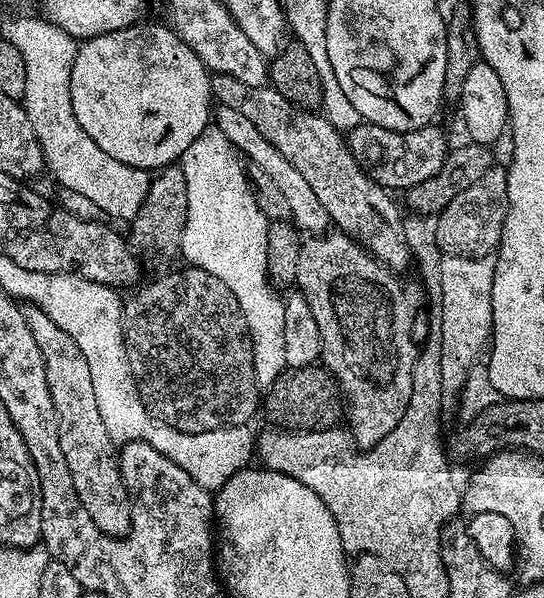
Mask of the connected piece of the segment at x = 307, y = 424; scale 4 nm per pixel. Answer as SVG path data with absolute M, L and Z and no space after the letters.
M316 364L305 368L288 368L272 386L266 387L265 397L261 402L262 413L267 413L267 418L272 427L298 432L300 430L330 430L340 425L345 414L345 402L342 390L339 389L339 381L327 371L326 366Z

